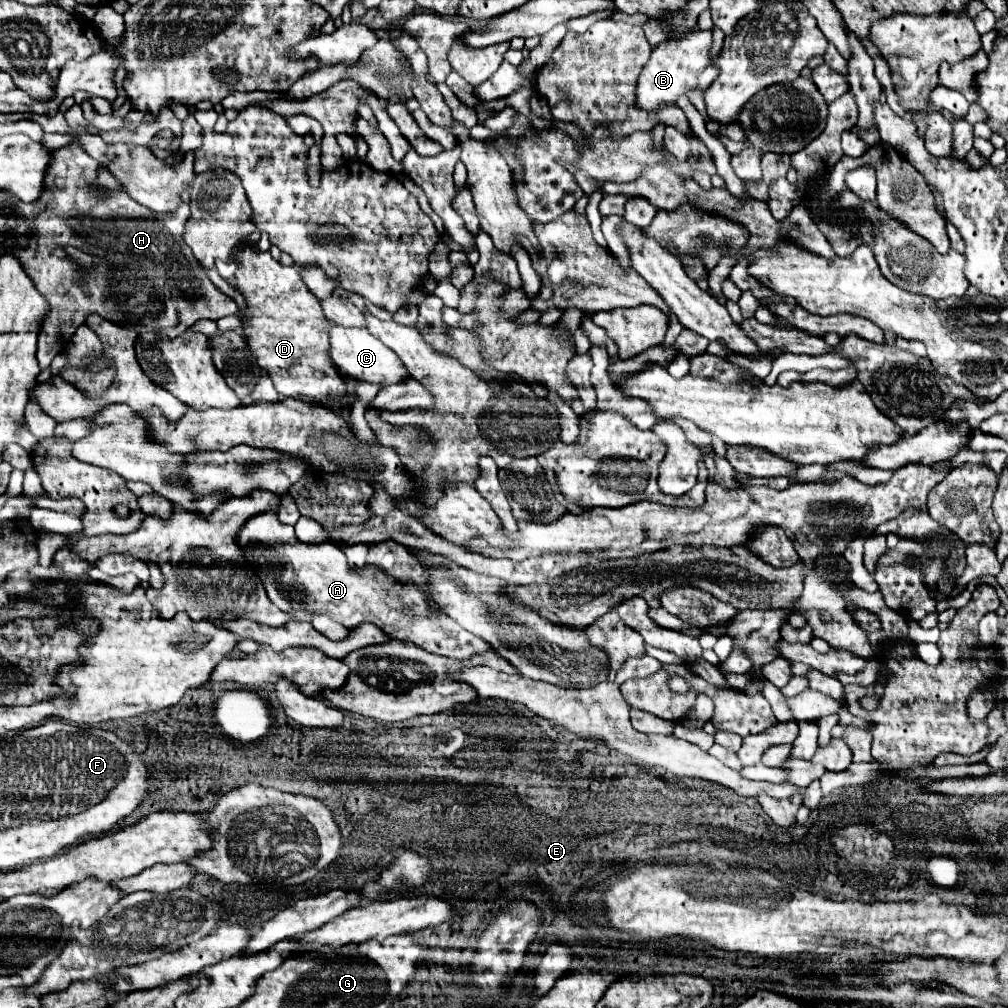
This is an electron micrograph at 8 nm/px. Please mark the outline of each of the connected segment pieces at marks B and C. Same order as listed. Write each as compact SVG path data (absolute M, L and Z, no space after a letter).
M697 31L685 35L683 39L663 41L659 47L655 47L649 63L643 67L637 79L635 105L643 111L659 111L661 103L677 103L679 95L707 89L719 75L717 67L713 67L713 61L709 59L709 49L711 49L711 31Z
M333 325L329 337L331 337L331 347L329 347L331 359L335 361L339 371L349 375L353 381L371 383L377 385L379 389L391 385L403 385L407 381L407 369L403 367L403 363L399 363L397 355L389 347L385 347L377 337L373 337L367 329L347 329Z

